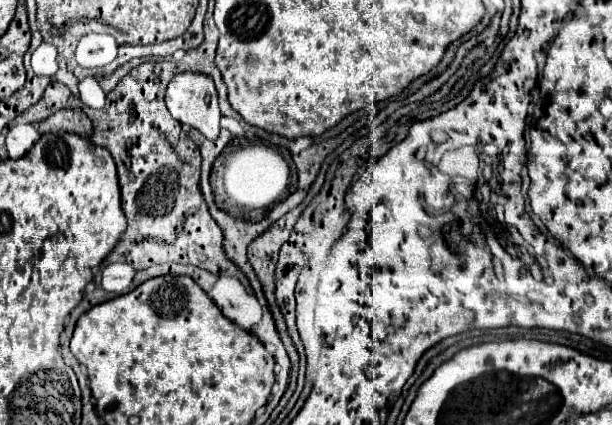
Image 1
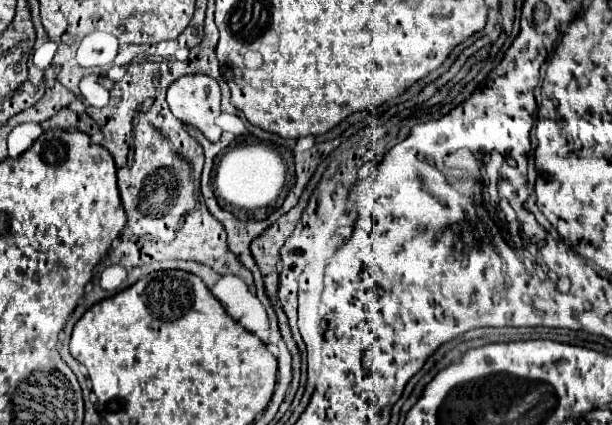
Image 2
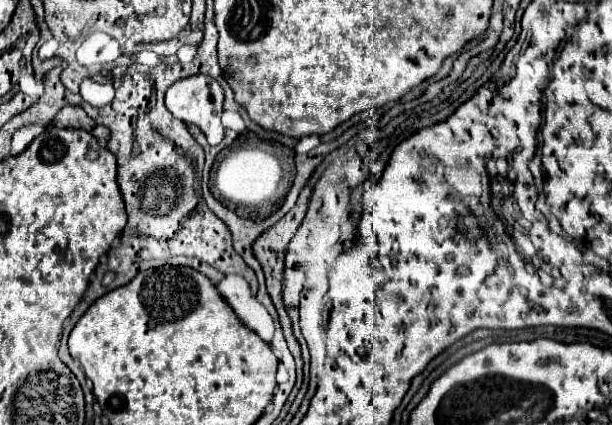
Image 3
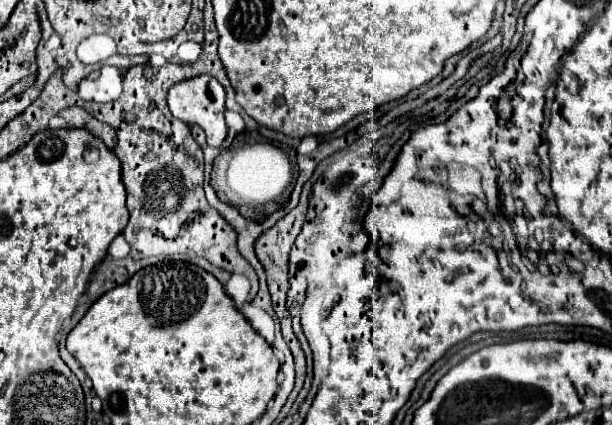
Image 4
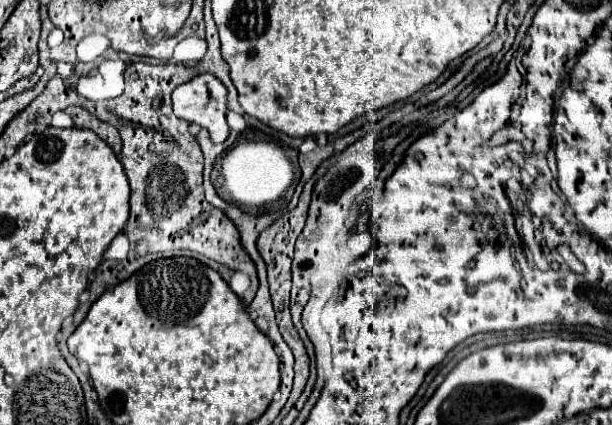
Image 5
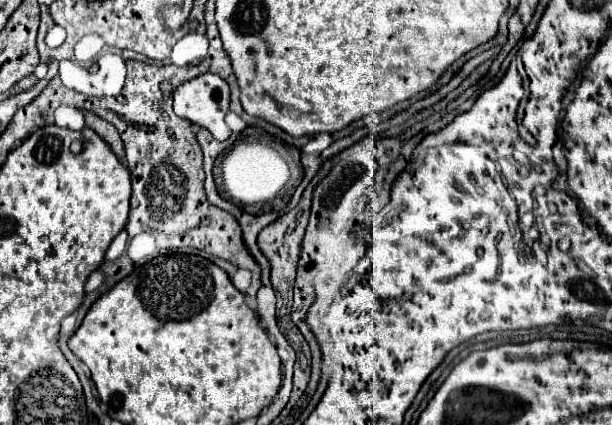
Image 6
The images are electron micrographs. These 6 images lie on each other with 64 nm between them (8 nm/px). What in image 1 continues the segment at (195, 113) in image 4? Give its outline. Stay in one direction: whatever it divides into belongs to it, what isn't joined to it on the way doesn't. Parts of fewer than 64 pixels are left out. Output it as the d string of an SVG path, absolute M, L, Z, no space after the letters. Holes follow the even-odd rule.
M184 72L184 74L176 74L172 78L172 82L168 84L166 90L166 104L170 114L186 124L192 126L196 130L200 130L208 140L216 140L220 134L220 108L218 108L218 92L214 88L214 80L206 74L192 74L192 72Z

